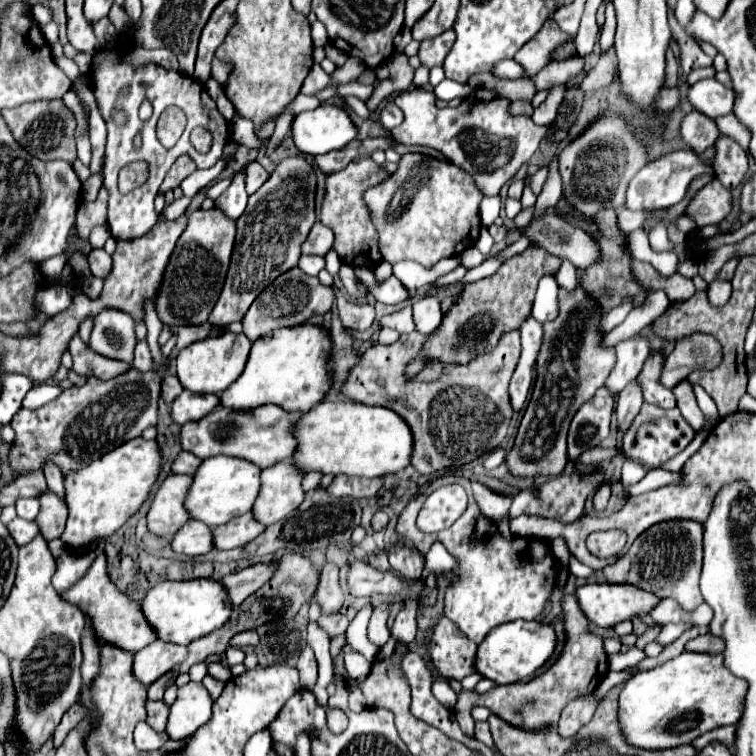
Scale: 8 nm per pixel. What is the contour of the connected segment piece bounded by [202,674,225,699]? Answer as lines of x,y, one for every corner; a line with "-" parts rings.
209,674
205,675
202,683
205,687
207,687
207,691
211,693
211,697
213,697
213,699
217,699
217,697
221,695
223,687
225,687
225,681
221,681
221,679
215,679
215,677
212,677

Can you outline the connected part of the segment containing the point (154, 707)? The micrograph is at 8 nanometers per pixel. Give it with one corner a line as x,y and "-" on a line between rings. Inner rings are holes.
147,701
147,723
155,731
165,731
169,705
165,701

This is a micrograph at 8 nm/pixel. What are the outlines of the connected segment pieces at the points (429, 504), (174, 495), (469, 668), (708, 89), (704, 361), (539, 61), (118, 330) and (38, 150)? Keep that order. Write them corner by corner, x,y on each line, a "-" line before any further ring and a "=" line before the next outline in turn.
461,485
439,487
427,497
417,517
419,529
423,529
425,533
447,529
457,519
457,513
453,511
465,511
465,509
467,509
467,493
=
169,475
161,483
147,513
147,525
155,535
173,537
189,521
191,515
185,509
185,497
191,483
189,475
=
441,617
435,625
429,653
437,675
461,681
463,677
475,673
477,645
469,641
447,617
=
703,79
703,81
695,83
693,87
689,87
687,97
697,111
701,111
703,115
707,115
711,119
717,119
721,115
733,113
733,107
737,101
737,91
725,87
723,83
719,83
715,79
=
693,333
681,337
667,357
667,363
661,373
661,383
667,389
673,389
677,383
685,381
689,373
703,369
715,369
723,361
723,349
713,335
=
549,17
539,33
531,41
527,41
527,45
519,49
519,53
515,53
515,61
527,69
527,77
533,77
549,63
547,57
551,57
551,49
555,49
559,41
567,39
567,33
553,33
553,19
=
111,309
113,313
99,313
93,319
93,329
89,335
89,347
103,357
133,363
135,323
125,313
=
63,99
23,103
15,109
3,109
1,113
3,113
3,119
7,121
13,137
31,155
35,155
43,161
53,161
53,159
65,159
69,163
75,161
75,155
77,155
77,151
75,151
77,119
75,119
75,113
63,103

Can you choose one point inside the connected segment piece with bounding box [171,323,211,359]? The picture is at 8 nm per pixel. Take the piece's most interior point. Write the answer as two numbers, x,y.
187,334

